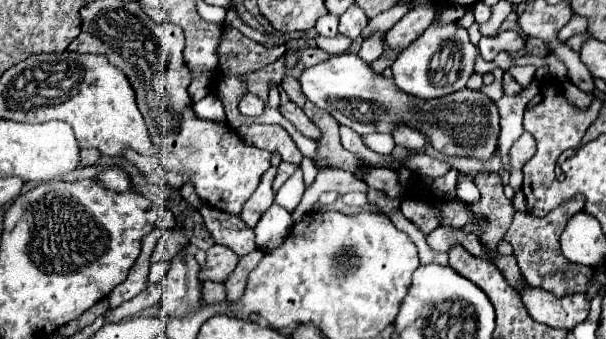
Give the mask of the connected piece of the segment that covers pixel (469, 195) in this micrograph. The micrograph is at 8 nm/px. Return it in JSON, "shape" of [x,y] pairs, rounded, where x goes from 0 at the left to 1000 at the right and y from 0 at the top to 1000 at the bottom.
{"shape":[[[757,519],[751,572],[754,572],[761,590],[767,590],[771,602],[781,602],[781,596],[790,584],[790,566],[787,566],[787,549],[781,543],[781,525],[767,525],[767,519]]]}

